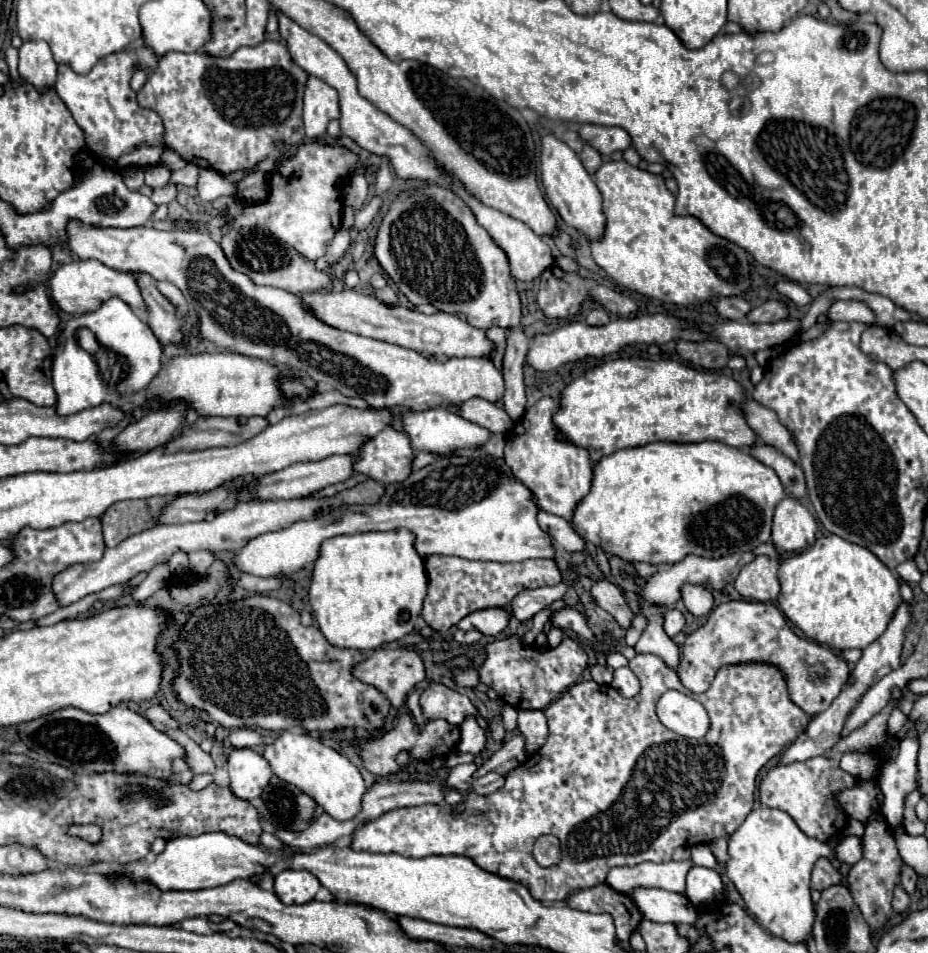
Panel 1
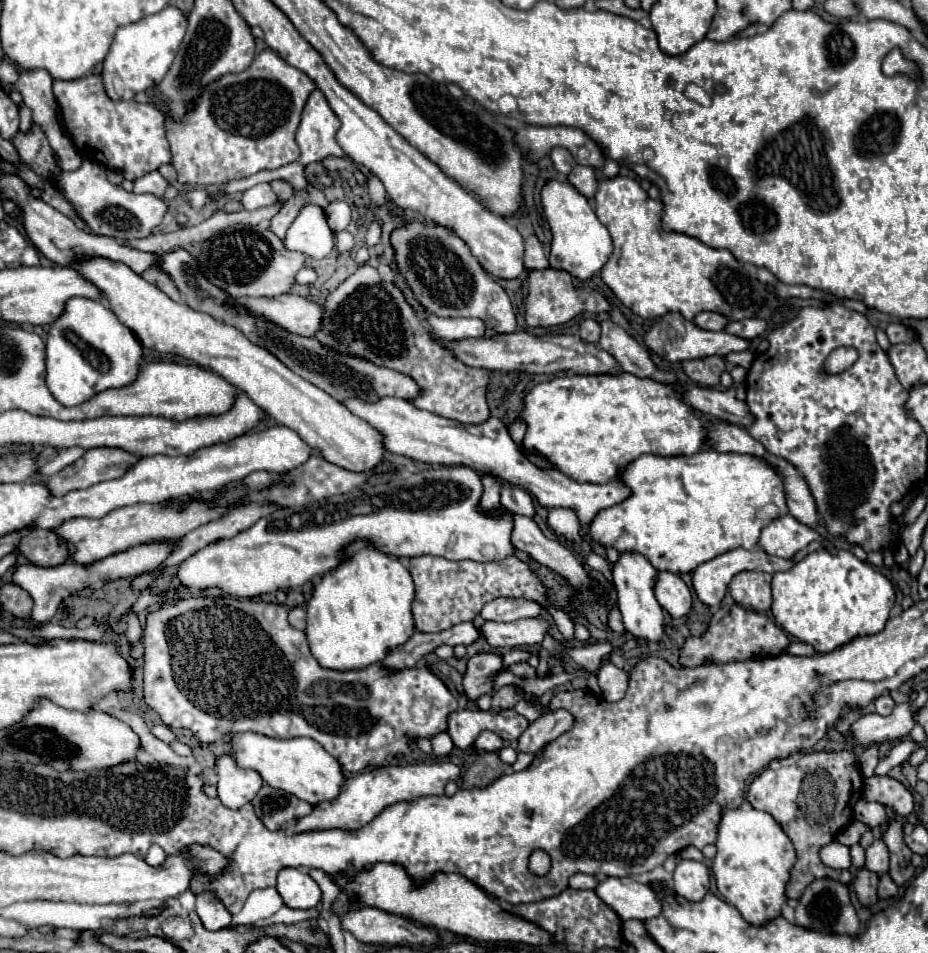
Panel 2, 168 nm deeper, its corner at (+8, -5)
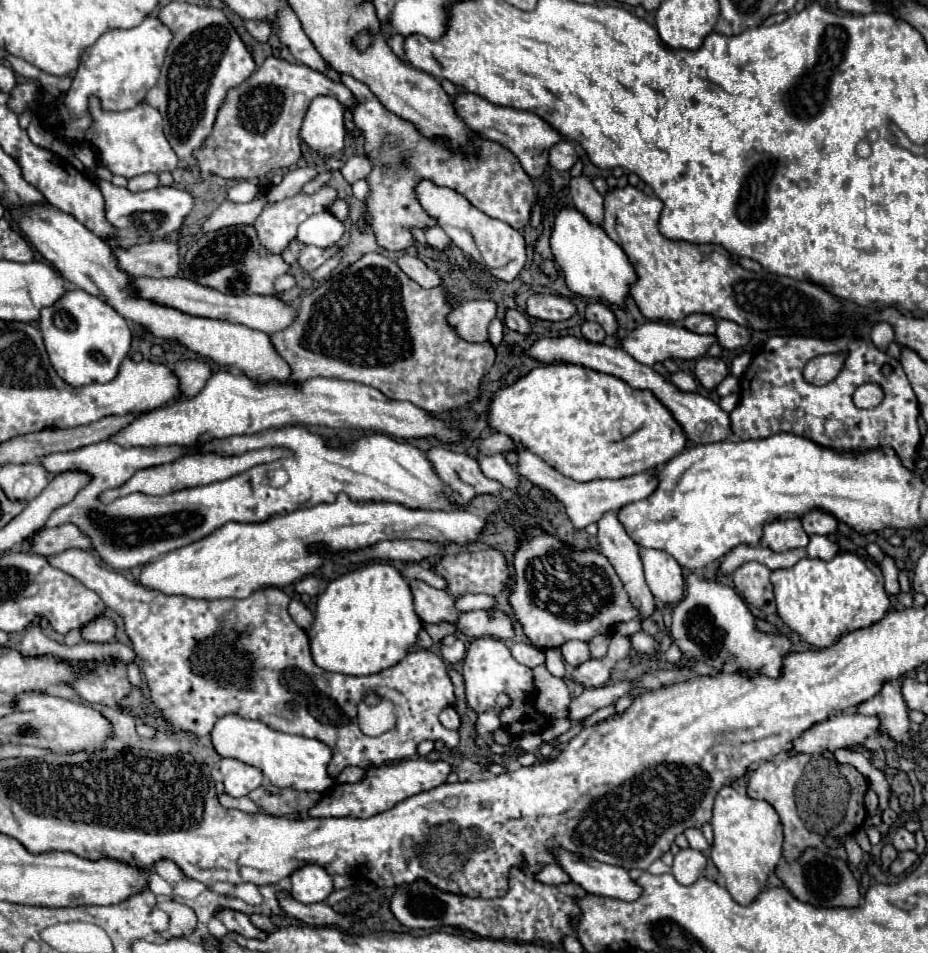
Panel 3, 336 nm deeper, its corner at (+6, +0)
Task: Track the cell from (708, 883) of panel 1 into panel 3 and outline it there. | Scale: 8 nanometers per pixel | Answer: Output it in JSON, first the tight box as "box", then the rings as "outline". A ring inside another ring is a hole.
{"box":[671,849,707,885],"outline":[[[679,849],[675,855],[675,861],[671,865],[671,873],[675,875],[675,879],[683,885],[691,885],[695,883],[699,877],[703,877],[707,859],[701,851],[695,849]]]}

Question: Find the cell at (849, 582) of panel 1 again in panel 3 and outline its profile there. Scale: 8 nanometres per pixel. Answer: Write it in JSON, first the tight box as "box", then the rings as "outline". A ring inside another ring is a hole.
{"box":[771,553,891,649],"outline":[[[839,553],[831,561],[801,559],[795,567],[771,573],[777,611],[785,625],[817,649],[835,645],[845,633],[881,621],[891,605],[883,589],[881,567],[869,557]]]}

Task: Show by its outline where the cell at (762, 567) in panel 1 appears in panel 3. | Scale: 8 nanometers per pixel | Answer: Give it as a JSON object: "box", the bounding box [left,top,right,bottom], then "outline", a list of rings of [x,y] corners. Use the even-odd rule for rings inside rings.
{"box":[733,563,777,615],"outline":[[[745,563],[733,573],[733,583],[737,593],[763,615],[777,613],[773,585],[769,581],[771,569],[761,563]]]}

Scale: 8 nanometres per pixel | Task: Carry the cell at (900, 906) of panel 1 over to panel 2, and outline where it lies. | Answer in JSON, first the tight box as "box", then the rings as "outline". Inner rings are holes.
{"box":[879,874,897,900],"outline":[[[883,874],[879,880],[879,898],[881,900],[891,900],[897,896],[897,884],[891,880],[889,874]]]}

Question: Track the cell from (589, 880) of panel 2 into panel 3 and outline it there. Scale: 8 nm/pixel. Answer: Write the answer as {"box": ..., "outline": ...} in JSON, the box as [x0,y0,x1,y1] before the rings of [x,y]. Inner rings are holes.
{"box":[533,863,571,885],"outline":[[[547,863],[543,865],[535,875],[533,875],[539,883],[545,883],[545,885],[561,885],[561,883],[569,883],[571,879],[567,877],[567,873],[557,867],[555,863]]]}

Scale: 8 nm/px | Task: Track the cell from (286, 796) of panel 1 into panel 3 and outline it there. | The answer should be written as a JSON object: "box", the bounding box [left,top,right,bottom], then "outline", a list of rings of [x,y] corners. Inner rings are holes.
{"box":[249,783,321,817],"outline":[[[263,783],[259,789],[249,793],[249,799],[253,799],[259,807],[263,807],[275,817],[287,817],[289,813],[305,813],[319,801],[319,797],[321,793],[315,791],[279,789],[271,783]]]}

